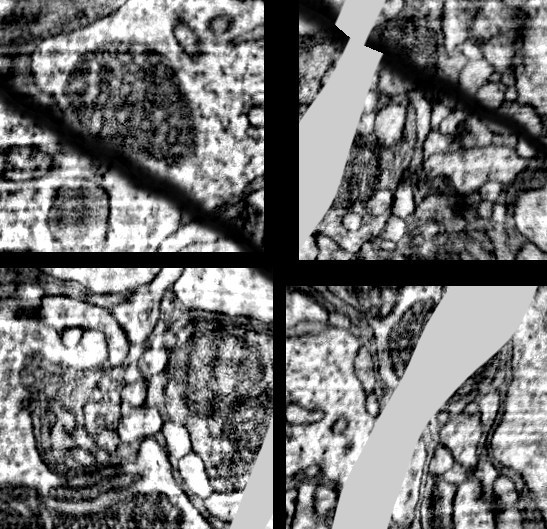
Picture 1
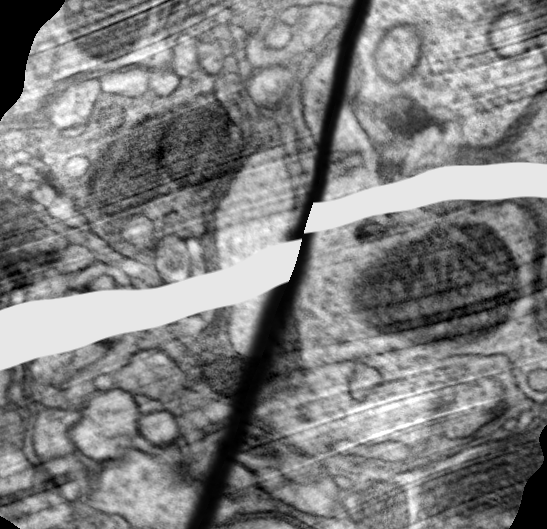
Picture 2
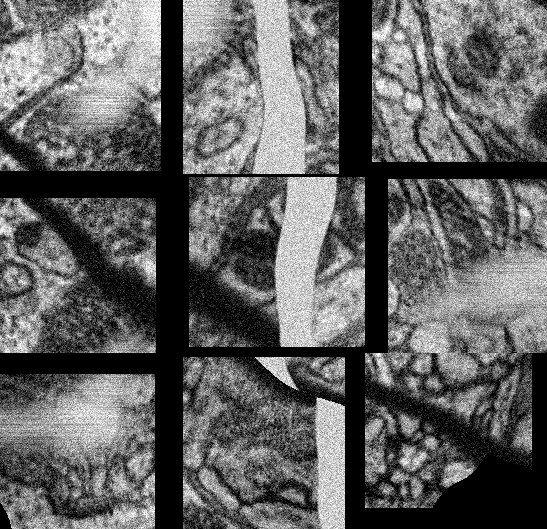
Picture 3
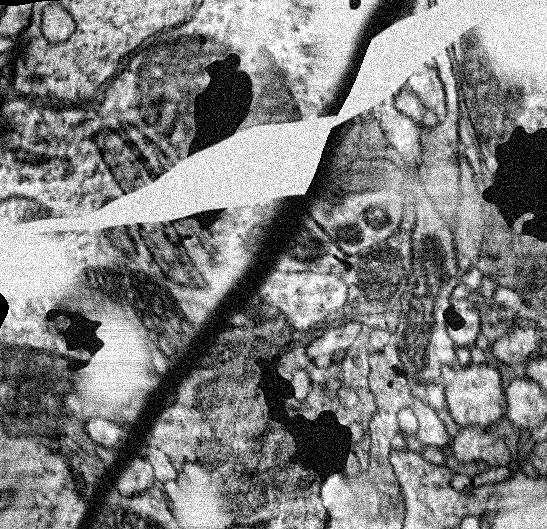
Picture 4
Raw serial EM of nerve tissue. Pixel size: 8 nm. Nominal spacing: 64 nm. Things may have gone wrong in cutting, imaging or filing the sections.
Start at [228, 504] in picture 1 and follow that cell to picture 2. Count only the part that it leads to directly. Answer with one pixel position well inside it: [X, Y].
[73, 107]

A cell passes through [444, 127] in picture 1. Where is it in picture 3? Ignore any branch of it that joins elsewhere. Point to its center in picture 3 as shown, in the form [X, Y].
[423, 365]

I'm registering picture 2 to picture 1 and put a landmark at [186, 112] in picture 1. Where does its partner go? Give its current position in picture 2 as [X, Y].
[410, 326]

